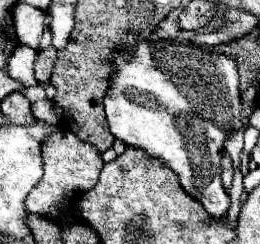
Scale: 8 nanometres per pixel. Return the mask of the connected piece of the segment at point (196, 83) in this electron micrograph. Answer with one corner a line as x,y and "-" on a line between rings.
142,40
130,58
126,58
126,54
120,50
114,52
110,86
104,96
104,110
110,132
118,140
124,140
128,146
142,148
148,156
164,160
178,174
182,188
204,204
212,220
218,220
230,208
230,196
220,180
220,150
228,134
242,126
238,100
240,74
236,70
236,60
232,60
228,54
194,46
190,42
184,44
174,40
158,40
152,44
150,40

